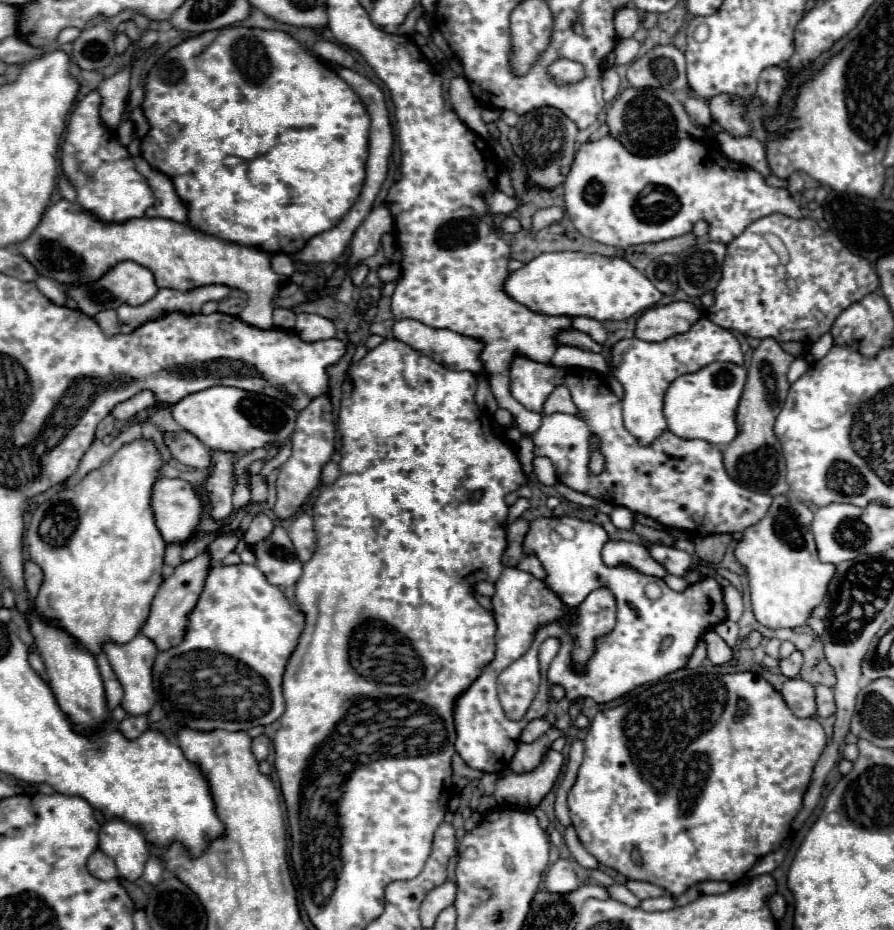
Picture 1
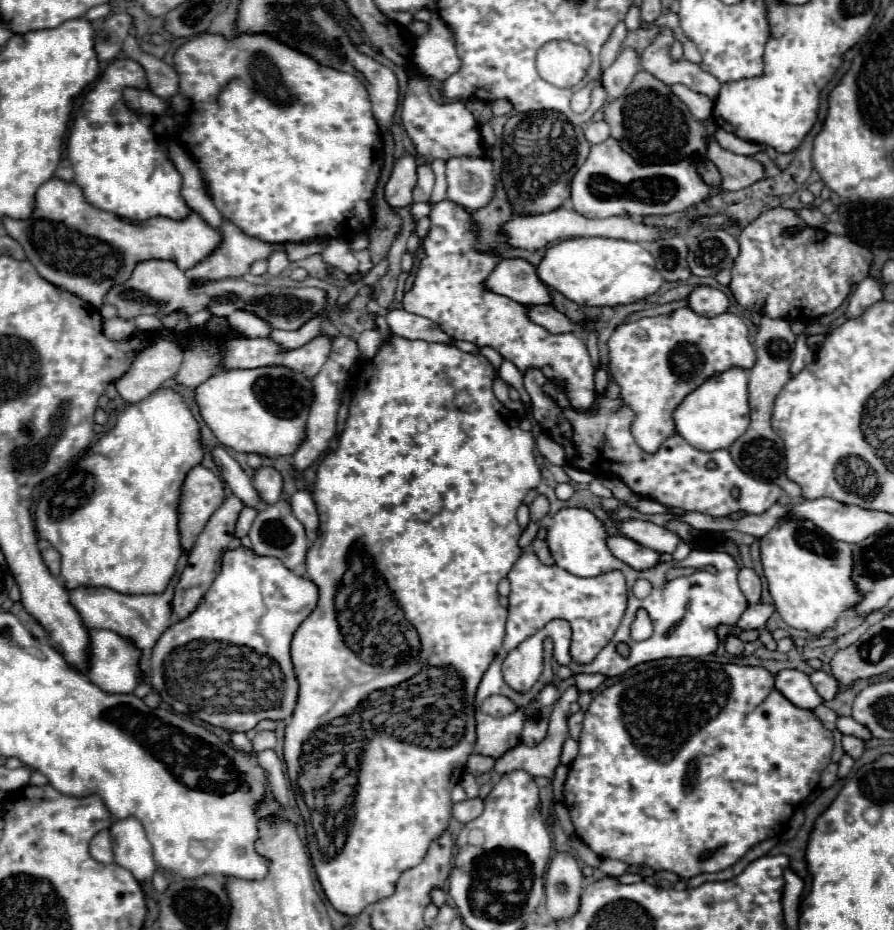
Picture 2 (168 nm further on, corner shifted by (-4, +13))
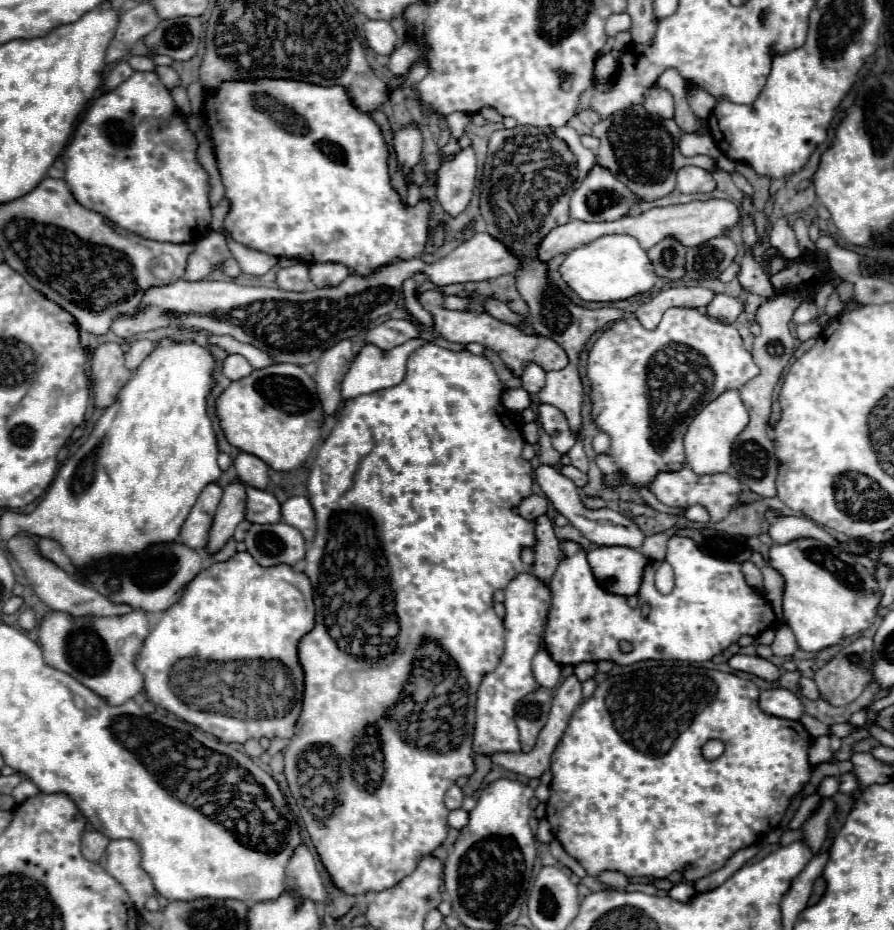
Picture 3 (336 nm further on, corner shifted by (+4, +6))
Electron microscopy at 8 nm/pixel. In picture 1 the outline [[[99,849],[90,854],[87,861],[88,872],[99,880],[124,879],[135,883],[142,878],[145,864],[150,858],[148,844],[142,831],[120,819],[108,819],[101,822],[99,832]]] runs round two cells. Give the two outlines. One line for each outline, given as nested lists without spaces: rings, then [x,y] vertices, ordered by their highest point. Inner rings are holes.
[[[120,819],[103,820],[98,845],[114,861],[120,879],[135,883],[142,878],[150,858],[142,831]]]
[[[95,850],[87,861],[88,872],[99,880],[107,881],[118,879],[118,872],[114,861],[101,850]]]

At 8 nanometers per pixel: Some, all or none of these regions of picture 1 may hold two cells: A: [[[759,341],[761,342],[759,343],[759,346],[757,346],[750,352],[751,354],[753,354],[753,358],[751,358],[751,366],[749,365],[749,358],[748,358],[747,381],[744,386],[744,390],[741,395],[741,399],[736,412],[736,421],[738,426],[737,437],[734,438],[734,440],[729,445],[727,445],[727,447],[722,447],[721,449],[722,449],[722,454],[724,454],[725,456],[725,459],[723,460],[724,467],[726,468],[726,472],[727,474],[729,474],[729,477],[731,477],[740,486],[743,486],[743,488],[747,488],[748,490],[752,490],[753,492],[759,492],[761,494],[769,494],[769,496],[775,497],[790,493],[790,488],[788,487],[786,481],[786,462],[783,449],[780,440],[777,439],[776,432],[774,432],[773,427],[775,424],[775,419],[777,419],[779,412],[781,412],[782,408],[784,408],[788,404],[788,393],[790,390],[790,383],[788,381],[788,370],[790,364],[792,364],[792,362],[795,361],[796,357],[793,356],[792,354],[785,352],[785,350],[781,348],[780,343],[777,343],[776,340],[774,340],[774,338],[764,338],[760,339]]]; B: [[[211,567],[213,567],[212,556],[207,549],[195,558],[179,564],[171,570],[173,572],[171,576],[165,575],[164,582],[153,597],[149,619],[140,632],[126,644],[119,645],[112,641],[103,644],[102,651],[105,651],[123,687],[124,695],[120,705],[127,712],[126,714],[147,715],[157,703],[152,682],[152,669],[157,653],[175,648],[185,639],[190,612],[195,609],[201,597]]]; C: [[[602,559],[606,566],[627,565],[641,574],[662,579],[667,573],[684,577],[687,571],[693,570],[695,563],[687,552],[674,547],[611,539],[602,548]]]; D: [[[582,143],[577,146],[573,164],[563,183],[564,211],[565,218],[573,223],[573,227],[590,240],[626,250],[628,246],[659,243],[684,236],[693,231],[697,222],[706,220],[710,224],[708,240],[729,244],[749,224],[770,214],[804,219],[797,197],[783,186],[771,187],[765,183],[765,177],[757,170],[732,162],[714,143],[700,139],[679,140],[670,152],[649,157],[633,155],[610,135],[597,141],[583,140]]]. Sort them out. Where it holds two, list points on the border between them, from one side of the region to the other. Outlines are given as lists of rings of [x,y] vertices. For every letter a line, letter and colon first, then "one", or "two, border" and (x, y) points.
A: one
B: two, border (140, 632), (144, 633), (160, 650)
C: two, border (646, 545), (648, 552), (668, 572)
D: one

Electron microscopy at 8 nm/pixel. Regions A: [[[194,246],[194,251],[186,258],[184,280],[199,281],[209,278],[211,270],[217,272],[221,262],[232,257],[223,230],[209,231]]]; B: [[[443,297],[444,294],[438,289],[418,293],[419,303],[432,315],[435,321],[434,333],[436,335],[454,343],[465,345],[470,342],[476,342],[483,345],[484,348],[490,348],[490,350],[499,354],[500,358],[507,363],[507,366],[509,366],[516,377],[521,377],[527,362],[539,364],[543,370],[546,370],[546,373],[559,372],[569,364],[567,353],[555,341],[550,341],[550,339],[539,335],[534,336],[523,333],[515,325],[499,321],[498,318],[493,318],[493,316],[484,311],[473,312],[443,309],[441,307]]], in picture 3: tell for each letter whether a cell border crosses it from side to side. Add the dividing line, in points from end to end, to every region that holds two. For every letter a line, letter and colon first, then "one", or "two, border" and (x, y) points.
A: one
B: one

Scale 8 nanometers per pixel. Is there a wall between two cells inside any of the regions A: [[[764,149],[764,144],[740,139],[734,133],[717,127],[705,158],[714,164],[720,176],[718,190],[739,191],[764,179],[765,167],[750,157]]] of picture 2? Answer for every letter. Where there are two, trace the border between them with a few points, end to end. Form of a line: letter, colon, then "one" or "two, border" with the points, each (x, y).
A: two, border (714, 139), (727, 150), (749, 156)

